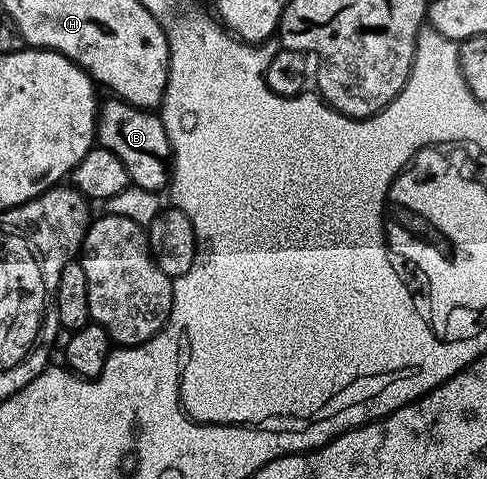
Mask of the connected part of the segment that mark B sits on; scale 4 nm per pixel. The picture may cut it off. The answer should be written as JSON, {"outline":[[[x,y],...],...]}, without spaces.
{"outline":[[[116,97],[110,98],[110,100],[110,103],[102,102],[99,107],[95,132],[96,142],[100,146],[111,149],[111,153],[115,153],[115,157],[119,157],[119,161],[123,161],[123,165],[127,165],[127,173],[132,186],[142,187],[156,193],[163,192],[164,187],[166,190],[170,186],[173,174],[173,146],[167,137],[167,129],[163,125],[160,114],[143,107],[136,107]]]}

